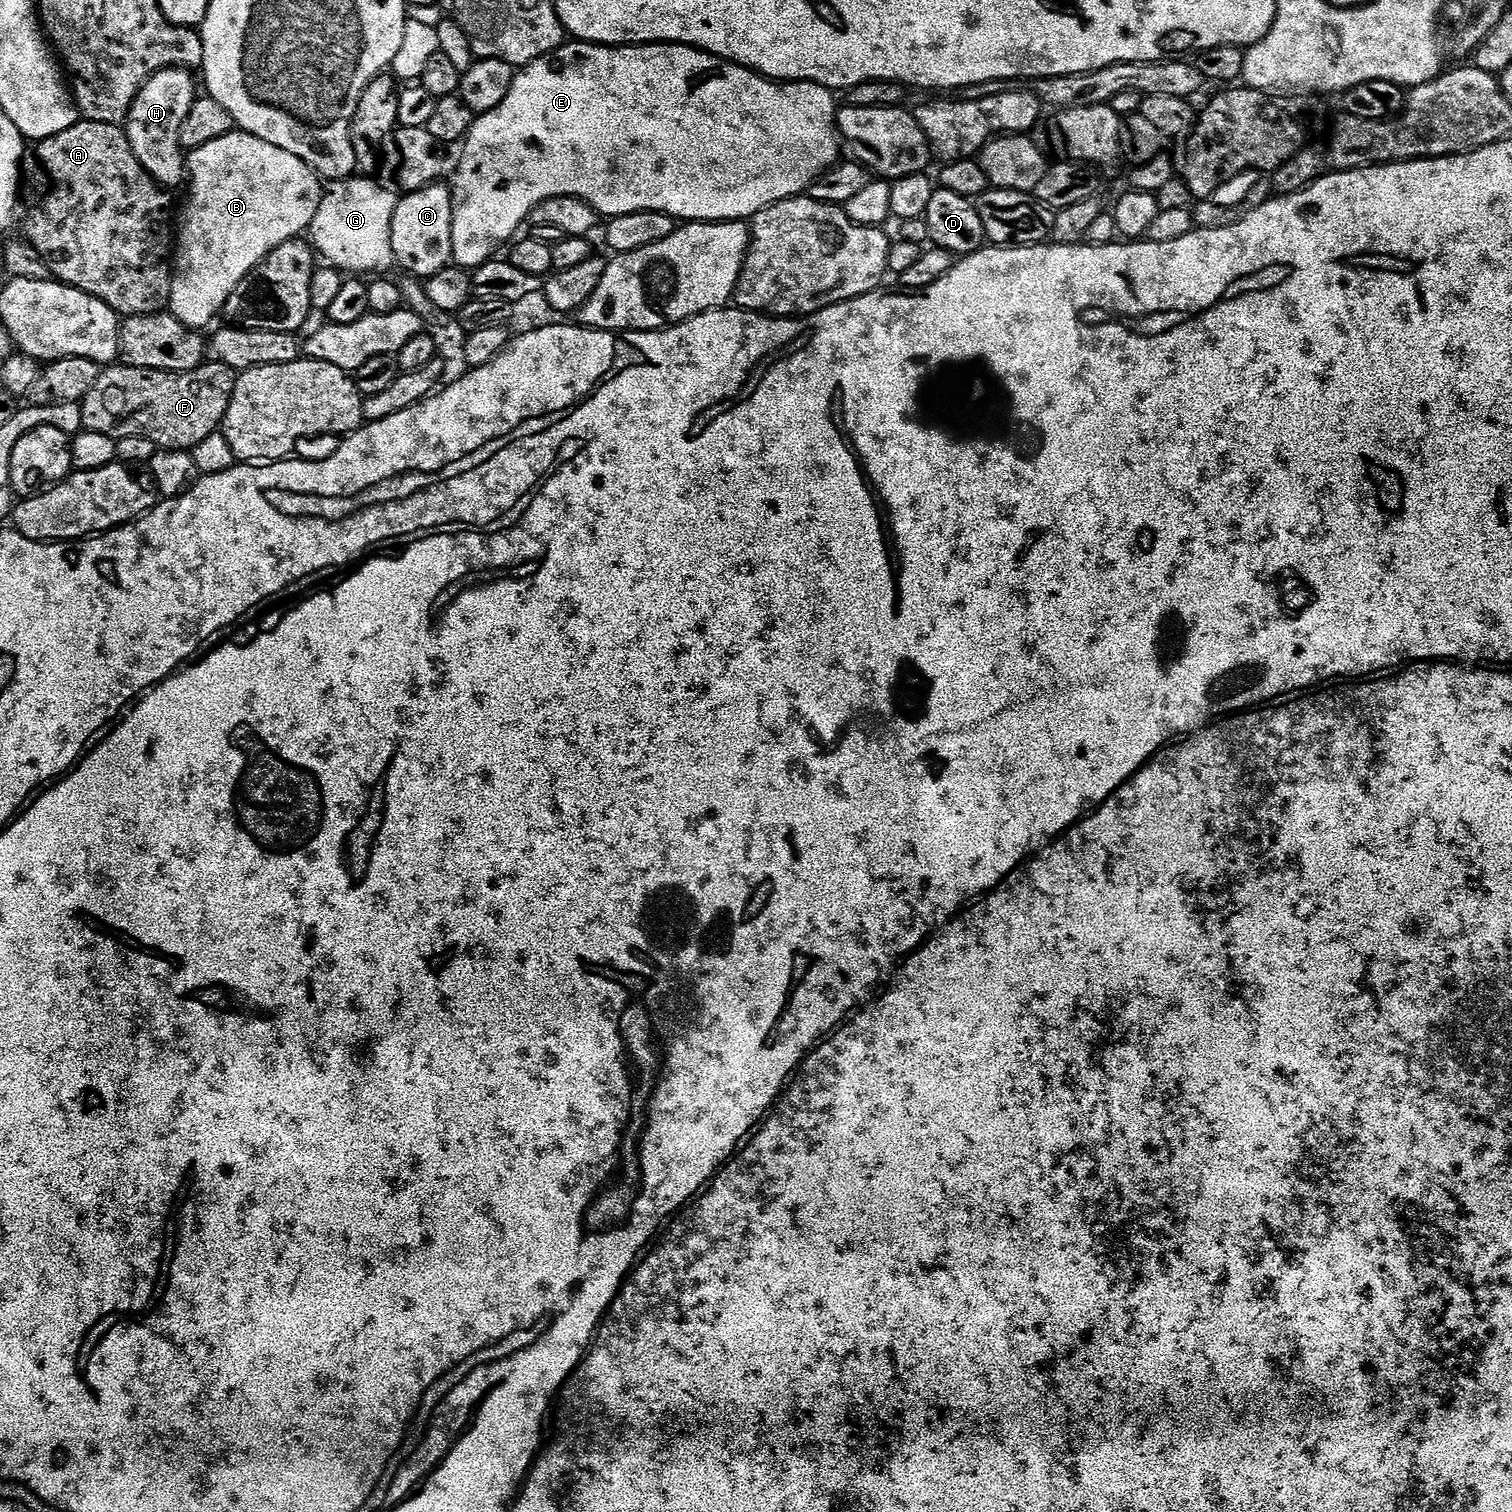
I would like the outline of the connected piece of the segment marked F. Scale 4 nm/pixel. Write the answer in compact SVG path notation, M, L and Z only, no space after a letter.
M205 362L189 372L155 372L145 368L116 367L105 367L94 382L90 394L86 394L86 398L80 401L83 431L106 434L115 441L127 436L141 436L154 442L157 449L190 450L198 446L202 438L210 438L210 434L217 432L224 423L224 415L232 401L238 379L237 373L230 366L215 362Z

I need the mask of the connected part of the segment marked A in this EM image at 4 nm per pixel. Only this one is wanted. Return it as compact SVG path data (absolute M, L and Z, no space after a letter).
M77 119L70 130L62 130L50 138L39 141L35 145L36 160L40 163L40 176L48 185L44 193L36 200L36 205L28 212L28 240L33 252L44 262L44 267L55 279L71 288L82 290L102 302L106 302L121 318L130 316L149 316L152 312L161 311L172 299L172 273L174 271L174 228L168 225L168 207L172 200L167 191L153 180L152 175L138 162L134 150L128 141L127 131L119 124L94 122L93 120Z

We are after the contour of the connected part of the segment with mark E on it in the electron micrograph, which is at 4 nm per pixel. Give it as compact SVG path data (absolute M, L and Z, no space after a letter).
M565 42L549 56L523 65L522 70L513 75L506 98L502 98L502 102L494 106L494 110L479 113L473 119L468 135L462 141L464 153L459 153L455 173L450 180L453 261L465 270L479 268L481 264L493 259L499 253L496 251L504 243L507 245L517 235L515 232L519 230L520 223L523 220L525 223L531 217L534 206L546 202L546 198L555 196L576 196L604 218L635 212L661 212L677 222L751 221L753 216L757 216L770 205L807 193L812 185L837 163L836 155L839 154L840 148L842 152L842 144L838 139L836 126L838 103L836 104L832 96L835 96L833 89L823 88L821 84L811 84L805 80L769 80L750 68L733 64L731 60L721 60L719 56L712 56L699 48L689 48L687 44L609 46Z

